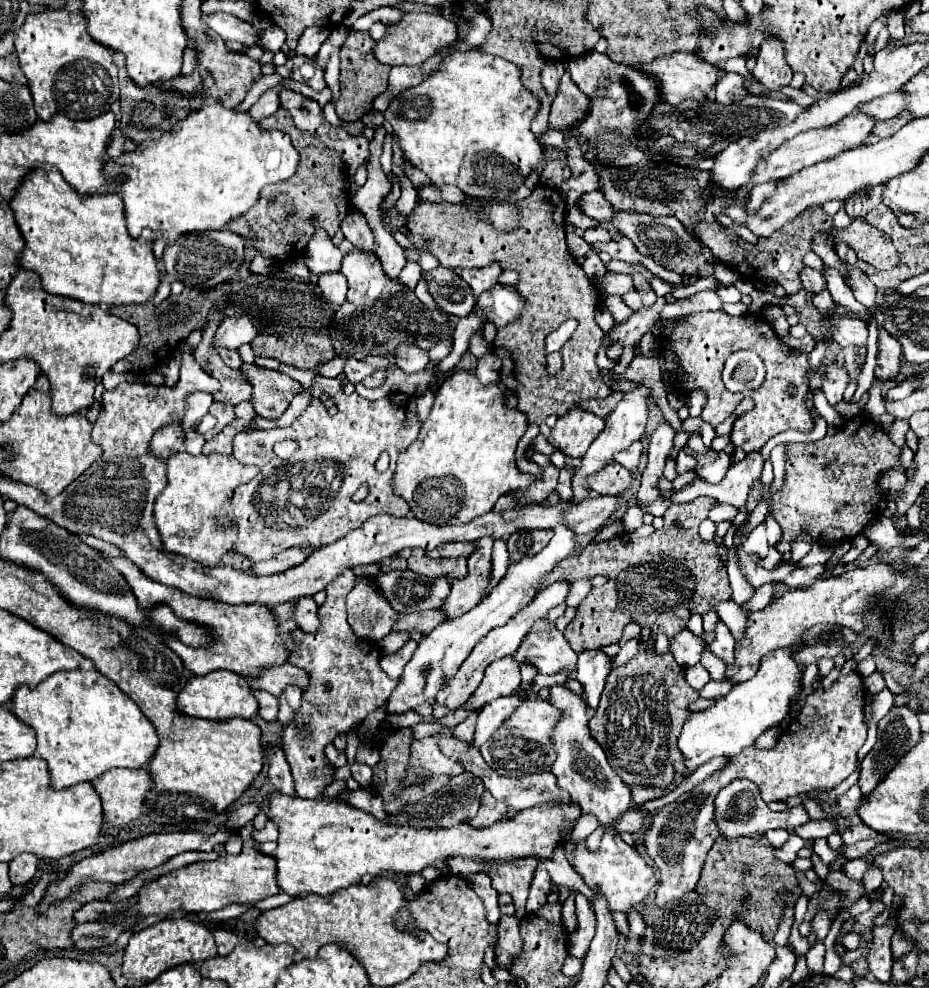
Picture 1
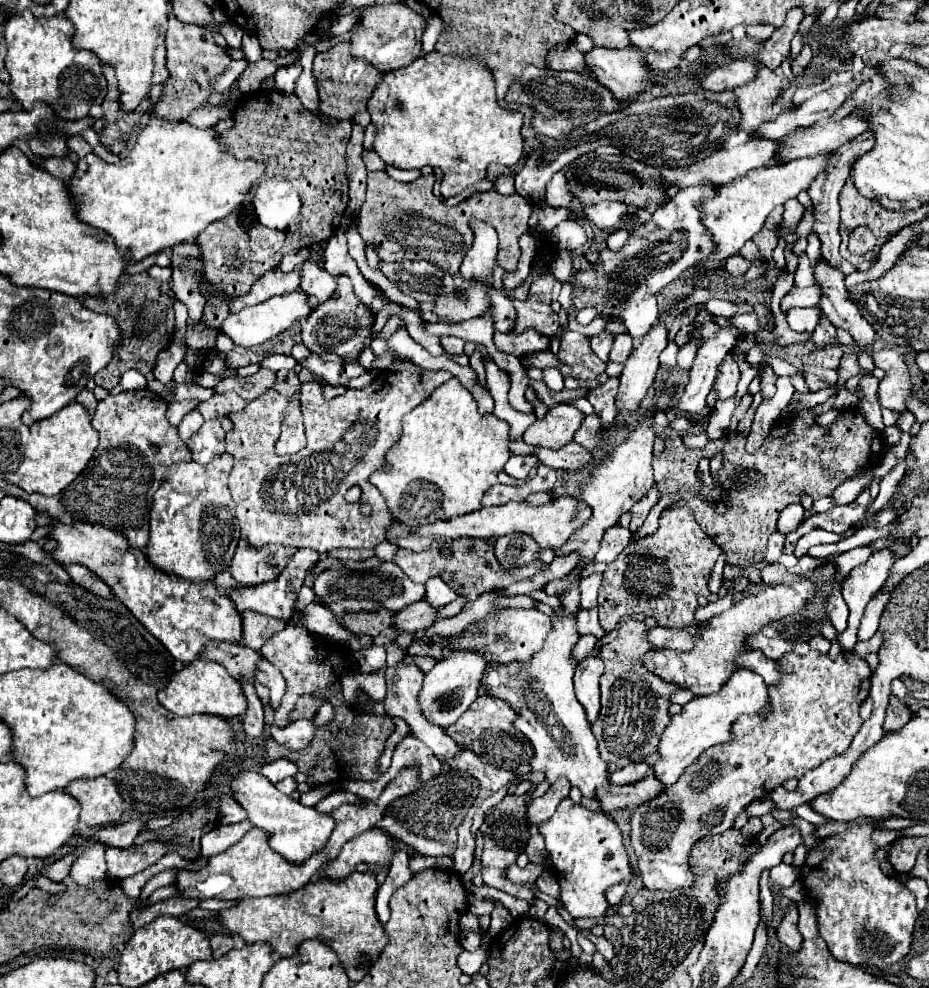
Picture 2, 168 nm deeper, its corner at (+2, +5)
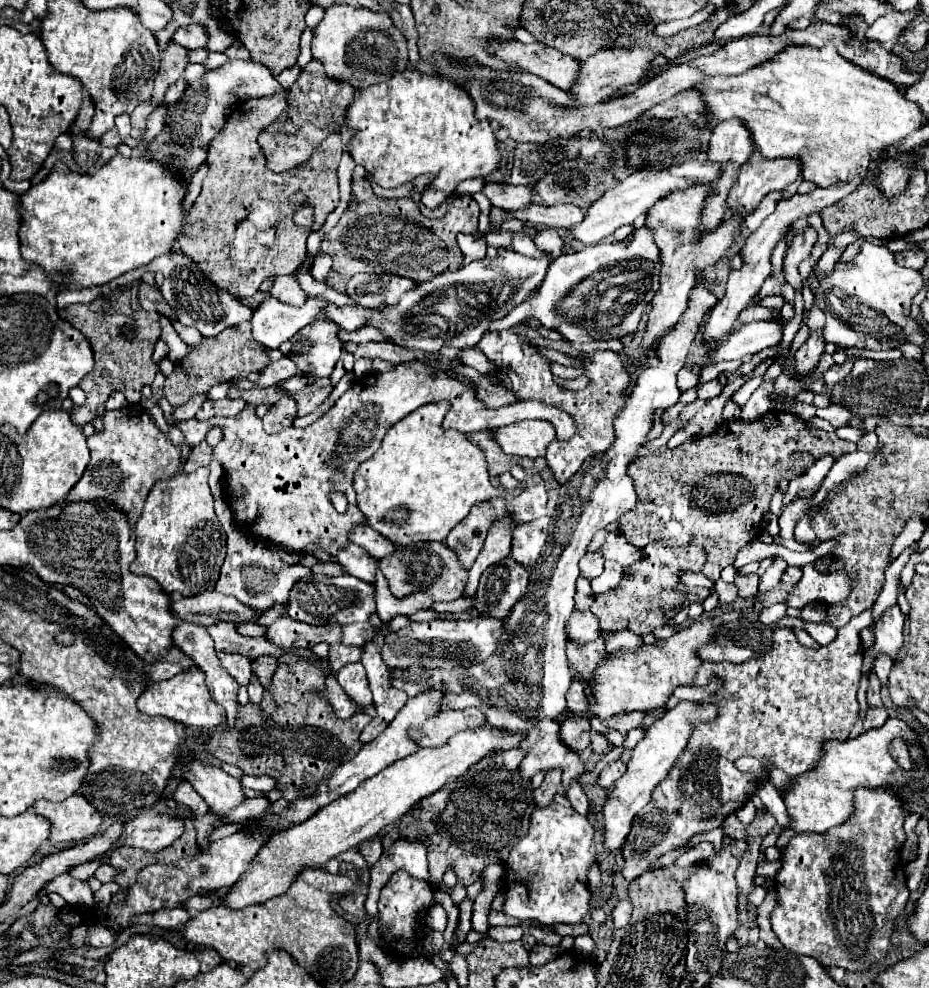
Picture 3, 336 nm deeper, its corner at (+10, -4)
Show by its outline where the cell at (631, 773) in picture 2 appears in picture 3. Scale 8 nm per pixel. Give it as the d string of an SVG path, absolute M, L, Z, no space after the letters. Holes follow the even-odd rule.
M622 760L612 762L612 764L598 776L598 784L600 784L602 788L610 788L610 786L614 786L614 782L622 776L622 770L626 770L626 764L624 764Z

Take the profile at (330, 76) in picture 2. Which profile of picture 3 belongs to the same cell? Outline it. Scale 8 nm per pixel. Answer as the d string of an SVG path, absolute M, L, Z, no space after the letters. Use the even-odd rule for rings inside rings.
M310 60L288 90L288 110L282 112L280 118L258 138L258 144L262 146L268 160L268 168L274 172L284 172L306 162L312 156L314 148L328 134L340 130L340 126L344 124L346 106L350 106L350 102L354 100L354 92L356 88L348 86L346 82L334 82L326 78L322 62Z

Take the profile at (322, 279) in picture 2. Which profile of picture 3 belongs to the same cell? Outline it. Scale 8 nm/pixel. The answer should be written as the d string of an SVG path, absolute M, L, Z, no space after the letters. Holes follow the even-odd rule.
M288 274L288 276L278 276L270 294L274 298L278 298L280 302L284 304L290 304L290 306L304 306L306 304L306 298L310 298L298 284L296 276L294 274Z

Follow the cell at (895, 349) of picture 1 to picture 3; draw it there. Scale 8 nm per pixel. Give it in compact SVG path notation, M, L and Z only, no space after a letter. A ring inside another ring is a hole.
M808 226L804 230L804 234L798 234L794 238L792 246L786 252L786 258L784 258L784 276L786 276L786 282L792 288L796 288L798 292L802 292L802 288L804 288L804 280L802 280L802 276L798 272L798 266L802 264L804 258L810 258L810 252L812 252L812 248L816 244L816 238L818 238L816 230Z

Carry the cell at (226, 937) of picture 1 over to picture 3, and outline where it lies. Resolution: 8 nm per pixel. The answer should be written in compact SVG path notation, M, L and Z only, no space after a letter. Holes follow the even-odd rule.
M204 948L200 952L200 972L210 972L220 962L222 962L222 956L218 956L214 948Z

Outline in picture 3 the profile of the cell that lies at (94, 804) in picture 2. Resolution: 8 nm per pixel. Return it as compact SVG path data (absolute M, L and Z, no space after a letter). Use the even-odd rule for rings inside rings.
M74 794L64 802L34 802L34 812L46 816L52 822L50 842L70 842L86 840L98 834L102 816L82 794Z

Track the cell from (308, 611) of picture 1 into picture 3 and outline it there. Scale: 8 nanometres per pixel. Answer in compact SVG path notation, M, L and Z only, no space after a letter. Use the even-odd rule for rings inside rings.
M208 590L206 594L198 594L194 598L172 598L172 610L182 616L184 622L194 622L200 626L218 624L220 620L230 622L251 622L251 619L262 616L262 612L250 610L250 606L242 606L242 602L222 596L216 590Z

